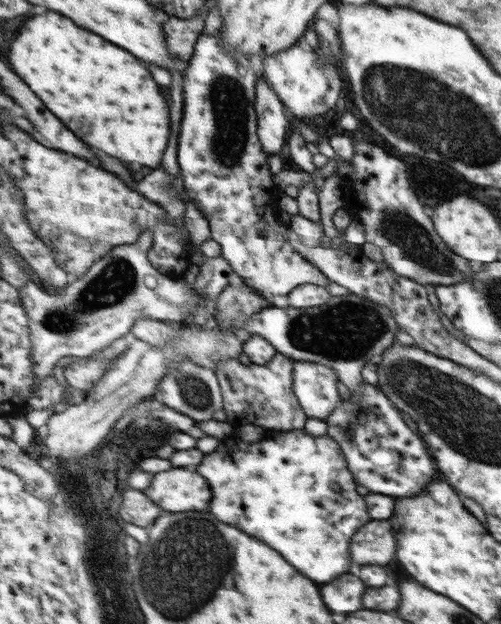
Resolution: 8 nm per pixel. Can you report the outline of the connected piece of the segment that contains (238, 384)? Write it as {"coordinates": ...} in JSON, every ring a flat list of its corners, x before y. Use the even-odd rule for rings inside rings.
{"coordinates":[[276,353,266,364,244,365,238,359,222,362,215,372,223,388,224,409,230,425,254,424,266,430,291,431,302,429,307,413,299,404,294,391,294,362,283,354]]}

